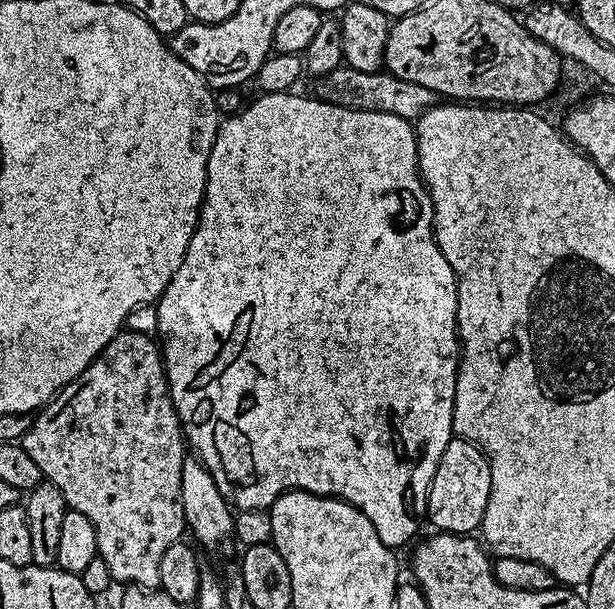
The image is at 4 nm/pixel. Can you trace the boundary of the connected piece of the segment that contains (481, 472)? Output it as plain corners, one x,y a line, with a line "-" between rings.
460,436
449,439
436,465
428,490
426,517
440,533
470,535
476,533
485,515
491,492
489,458
474,442

